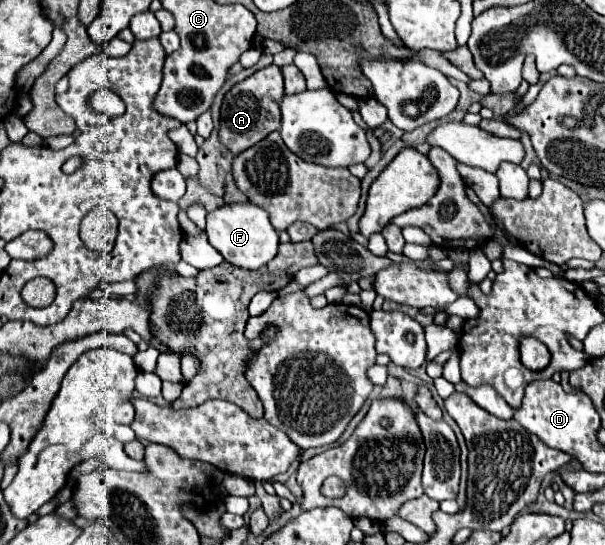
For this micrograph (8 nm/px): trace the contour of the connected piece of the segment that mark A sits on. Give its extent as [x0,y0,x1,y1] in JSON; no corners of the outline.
[220,65,284,155]

